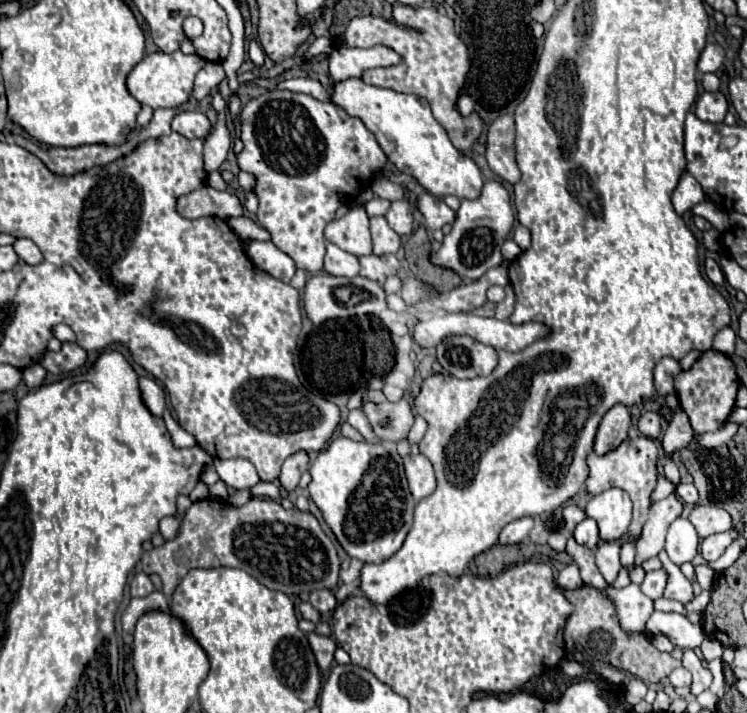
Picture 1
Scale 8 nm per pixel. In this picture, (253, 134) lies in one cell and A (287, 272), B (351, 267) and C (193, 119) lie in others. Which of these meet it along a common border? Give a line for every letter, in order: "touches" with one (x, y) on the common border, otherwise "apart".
A: touches (284, 253)
B: touches (323, 257)
C: apart

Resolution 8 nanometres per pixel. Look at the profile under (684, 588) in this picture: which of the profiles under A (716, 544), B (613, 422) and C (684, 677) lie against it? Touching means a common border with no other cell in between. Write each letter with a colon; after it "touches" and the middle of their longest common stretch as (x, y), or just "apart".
A: apart
B: apart
C: apart

